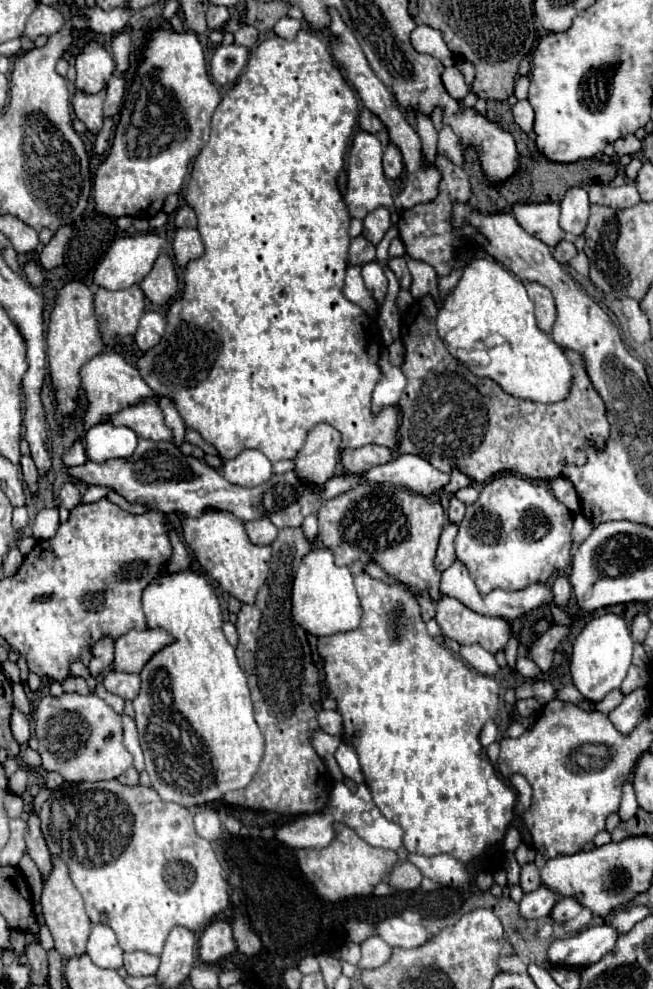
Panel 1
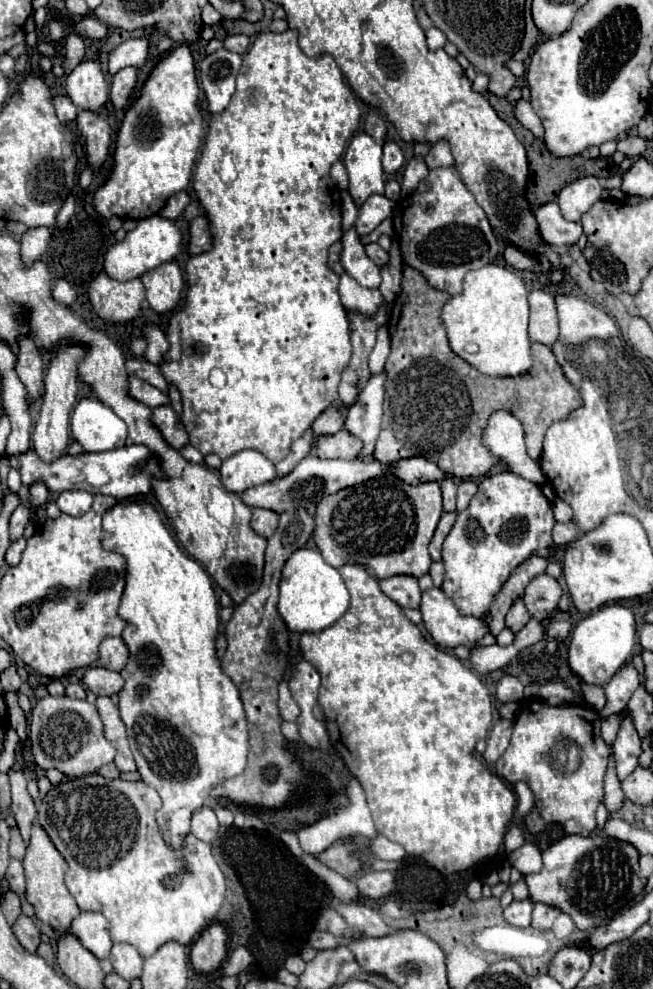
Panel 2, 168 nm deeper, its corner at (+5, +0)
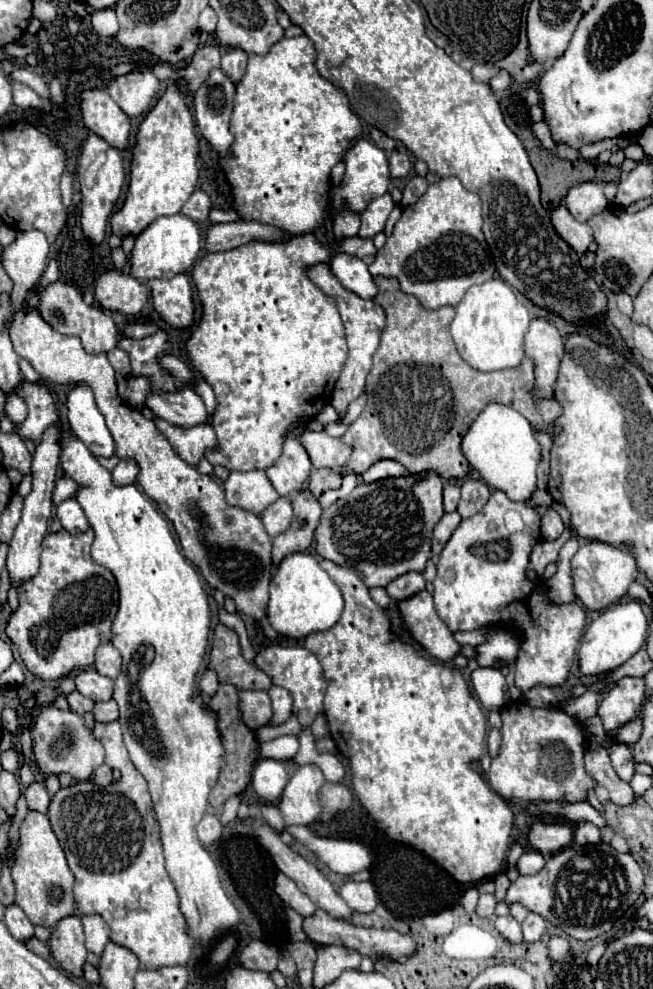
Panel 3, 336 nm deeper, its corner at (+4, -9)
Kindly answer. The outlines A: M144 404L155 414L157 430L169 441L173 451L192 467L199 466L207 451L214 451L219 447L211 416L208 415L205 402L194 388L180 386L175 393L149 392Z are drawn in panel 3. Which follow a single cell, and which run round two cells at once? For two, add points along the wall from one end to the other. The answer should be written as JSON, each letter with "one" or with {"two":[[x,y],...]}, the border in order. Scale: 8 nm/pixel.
{"A":{"two":[[156,418],[164,418],[168,422],[184,427],[206,421],[210,422]]}}

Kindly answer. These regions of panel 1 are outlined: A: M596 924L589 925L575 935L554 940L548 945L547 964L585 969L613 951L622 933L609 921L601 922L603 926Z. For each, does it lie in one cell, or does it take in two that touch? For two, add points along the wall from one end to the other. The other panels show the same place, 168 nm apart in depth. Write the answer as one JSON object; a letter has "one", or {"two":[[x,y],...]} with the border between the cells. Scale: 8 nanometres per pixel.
{"A":"one"}

